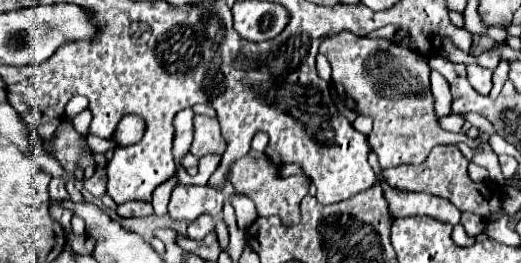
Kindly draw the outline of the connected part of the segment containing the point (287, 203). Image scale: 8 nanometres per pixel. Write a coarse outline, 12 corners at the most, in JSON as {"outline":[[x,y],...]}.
{"outline":[[268,157],[238,159],[230,182],[258,215],[298,223],[304,175],[280,177]]}

